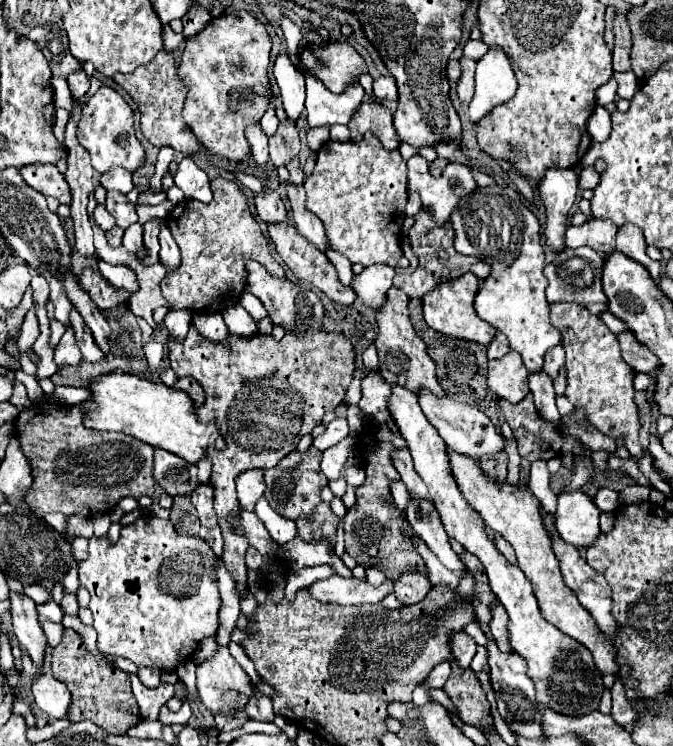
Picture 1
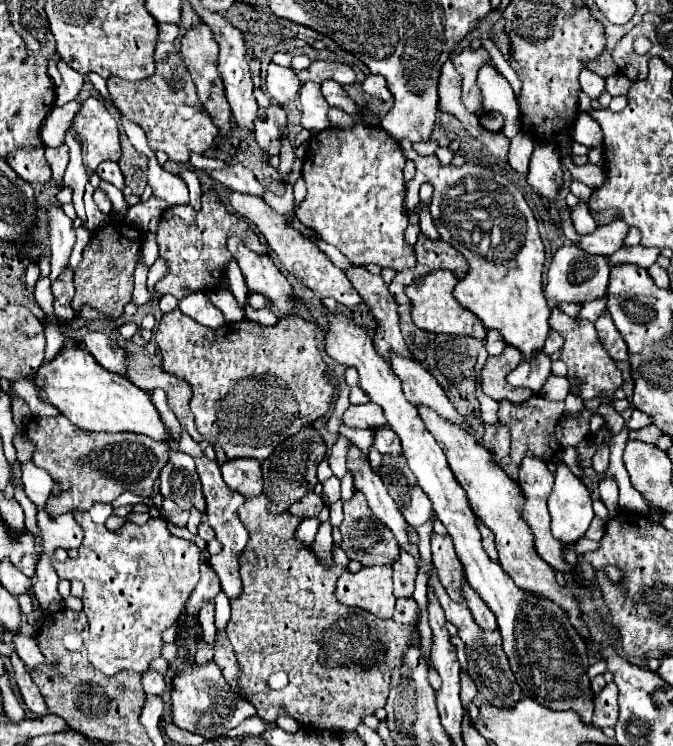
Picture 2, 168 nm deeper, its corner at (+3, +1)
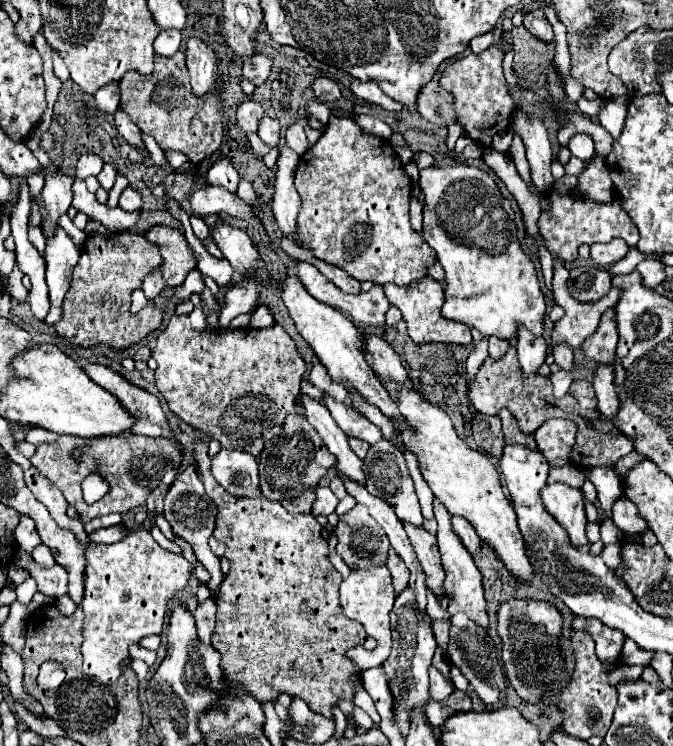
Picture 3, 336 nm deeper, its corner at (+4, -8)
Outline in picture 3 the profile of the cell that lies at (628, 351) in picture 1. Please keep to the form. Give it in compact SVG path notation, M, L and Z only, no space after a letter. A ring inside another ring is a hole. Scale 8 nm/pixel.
M609 308L607 312L603 312L599 328L595 330L595 334L591 334L585 342L583 342L583 352L585 356L593 358L595 362L601 364L613 364L615 360L615 346L617 346L617 324L615 324L615 310Z

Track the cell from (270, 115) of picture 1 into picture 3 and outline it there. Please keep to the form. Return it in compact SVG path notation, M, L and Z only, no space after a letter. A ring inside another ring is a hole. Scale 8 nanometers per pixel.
M253 54L243 64L243 76L247 80L251 80L255 86L261 86L269 76L269 66L271 66L271 60L267 56Z

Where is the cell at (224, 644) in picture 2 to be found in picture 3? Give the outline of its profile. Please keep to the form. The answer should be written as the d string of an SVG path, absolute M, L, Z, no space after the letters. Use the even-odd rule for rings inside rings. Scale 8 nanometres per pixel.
M213 598L205 600L203 604L199 604L197 606L197 612L195 612L199 640L203 644L207 644L207 646L211 646L211 636L215 632L215 612L217 612L217 606L215 606L215 600Z

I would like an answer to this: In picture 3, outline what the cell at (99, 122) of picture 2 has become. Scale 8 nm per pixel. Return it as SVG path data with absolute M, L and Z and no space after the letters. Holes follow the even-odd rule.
M83 154L77 162L77 178L87 178L87 176L97 176L103 168L103 160L95 154Z

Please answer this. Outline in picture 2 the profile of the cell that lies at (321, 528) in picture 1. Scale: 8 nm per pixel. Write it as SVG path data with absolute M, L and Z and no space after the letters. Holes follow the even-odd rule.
M310 493L302 499L298 499L296 503L292 503L288 507L288 511L292 511L292 515L302 515L302 517L318 517L318 513L322 511L324 503L320 503L320 497L316 493Z

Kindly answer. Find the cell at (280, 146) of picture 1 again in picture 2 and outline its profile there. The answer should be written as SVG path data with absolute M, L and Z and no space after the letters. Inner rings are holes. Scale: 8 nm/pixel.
M278 103L270 107L258 107L258 115L254 119L254 135L260 147L266 147L272 139L280 137L280 129L286 127L286 113Z

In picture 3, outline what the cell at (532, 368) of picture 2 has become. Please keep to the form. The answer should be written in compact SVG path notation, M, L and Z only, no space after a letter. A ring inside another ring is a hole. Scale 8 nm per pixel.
M519 326L519 336L517 336L517 356L519 356L519 366L523 376L533 376L539 372L539 368L545 364L547 358L547 344L543 338L533 336L527 328Z

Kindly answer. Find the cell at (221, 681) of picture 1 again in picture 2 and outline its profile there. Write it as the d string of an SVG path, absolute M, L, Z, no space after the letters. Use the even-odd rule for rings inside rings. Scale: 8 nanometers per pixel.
M208 601L208 603L202 607L198 619L200 619L202 633L204 633L202 639L204 639L206 643L214 643L214 631L216 631L216 625L214 625L214 601Z

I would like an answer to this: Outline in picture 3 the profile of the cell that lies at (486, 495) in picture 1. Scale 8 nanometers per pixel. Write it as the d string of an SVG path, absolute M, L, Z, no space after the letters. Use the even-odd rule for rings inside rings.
M393 384L385 388L389 390L403 418L415 428L415 434L411 434L403 426L399 426L403 442L419 458L423 478L433 490L435 498L445 504L449 514L463 516L465 520L469 520L477 530L479 538L495 550L495 554L503 560L509 572L515 574L519 582L529 584L533 580L533 566L527 558L525 542L521 540L523 536L519 532L517 516L511 508L511 500L503 494L499 472L495 470L487 454L465 446L465 442L457 436L451 418L439 406L429 404L417 390Z

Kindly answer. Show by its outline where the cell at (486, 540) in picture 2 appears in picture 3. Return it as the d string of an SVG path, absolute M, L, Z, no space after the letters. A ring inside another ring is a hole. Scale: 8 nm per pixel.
M453 516L451 522L453 522L455 534L461 538L463 546L465 546L473 556L479 556L479 552L481 552L481 538L477 536L475 528L473 528L467 520L463 520L463 518L459 518L459 516Z

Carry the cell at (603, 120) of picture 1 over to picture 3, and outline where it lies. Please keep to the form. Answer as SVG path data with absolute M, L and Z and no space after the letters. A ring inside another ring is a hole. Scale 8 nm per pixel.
M575 134L569 142L569 150L573 156L581 158L581 160L589 160L595 156L595 148L593 148L593 138L587 134Z

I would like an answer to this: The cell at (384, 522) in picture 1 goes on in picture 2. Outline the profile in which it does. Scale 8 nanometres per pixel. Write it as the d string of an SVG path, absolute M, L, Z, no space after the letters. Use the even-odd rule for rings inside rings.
M358 491L354 493L354 497L350 501L344 503L344 521L340 523L340 533L342 533L342 551L348 555L348 559L366 565L392 565L392 561L396 559L396 555L400 555L400 545L396 543L396 537L392 535L392 531L388 531L388 527L384 527L384 523L380 523L380 519L376 519L376 515L372 515L364 495L360 495Z

